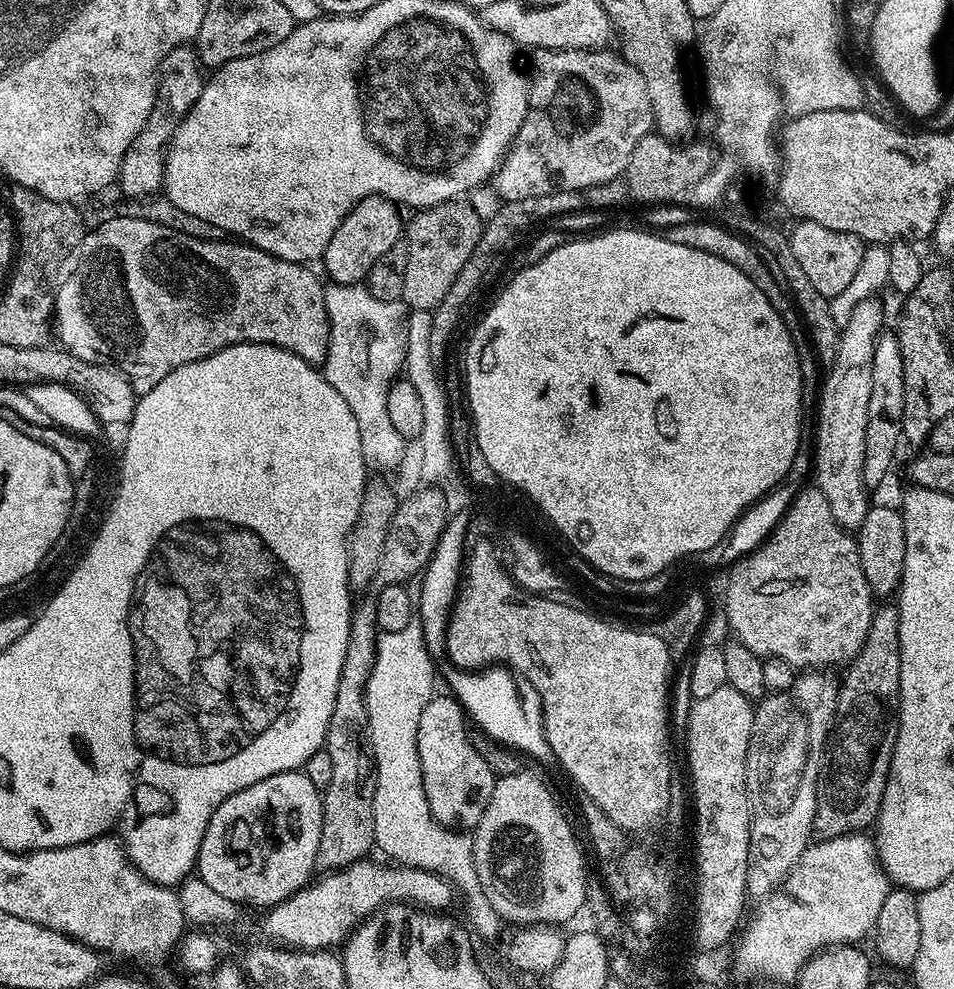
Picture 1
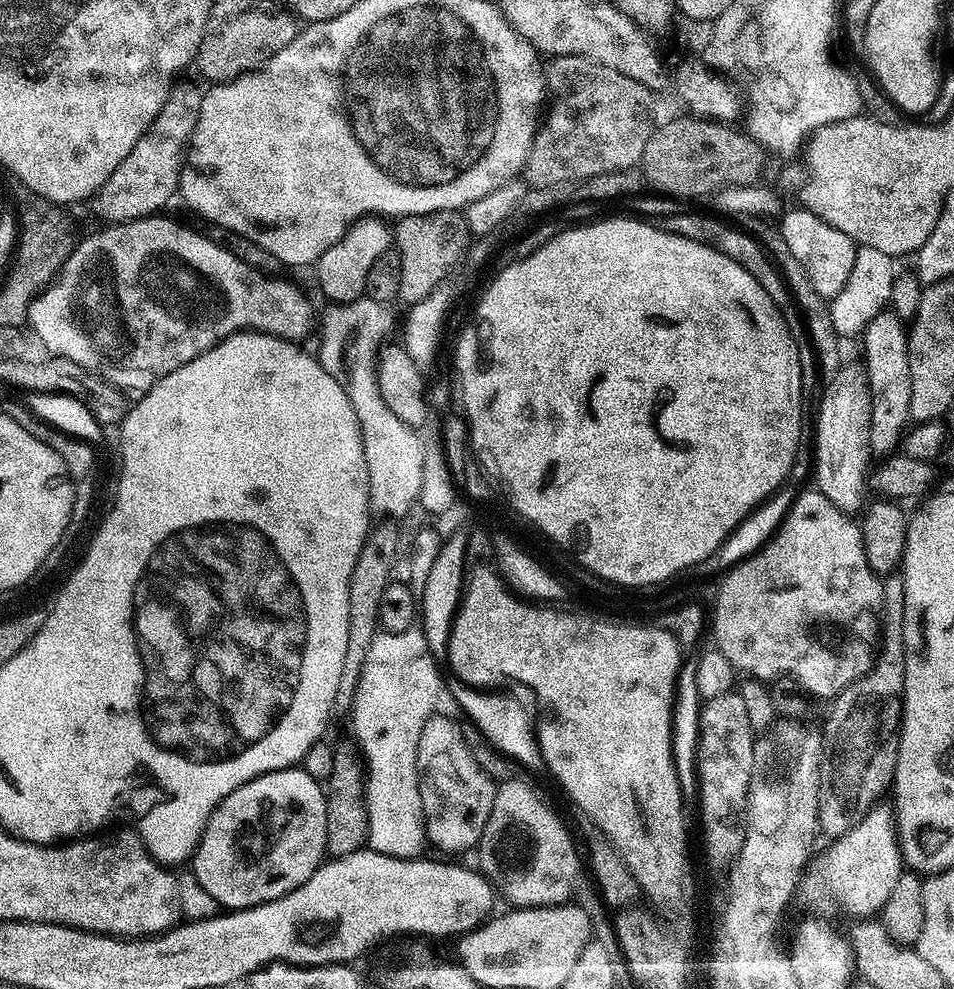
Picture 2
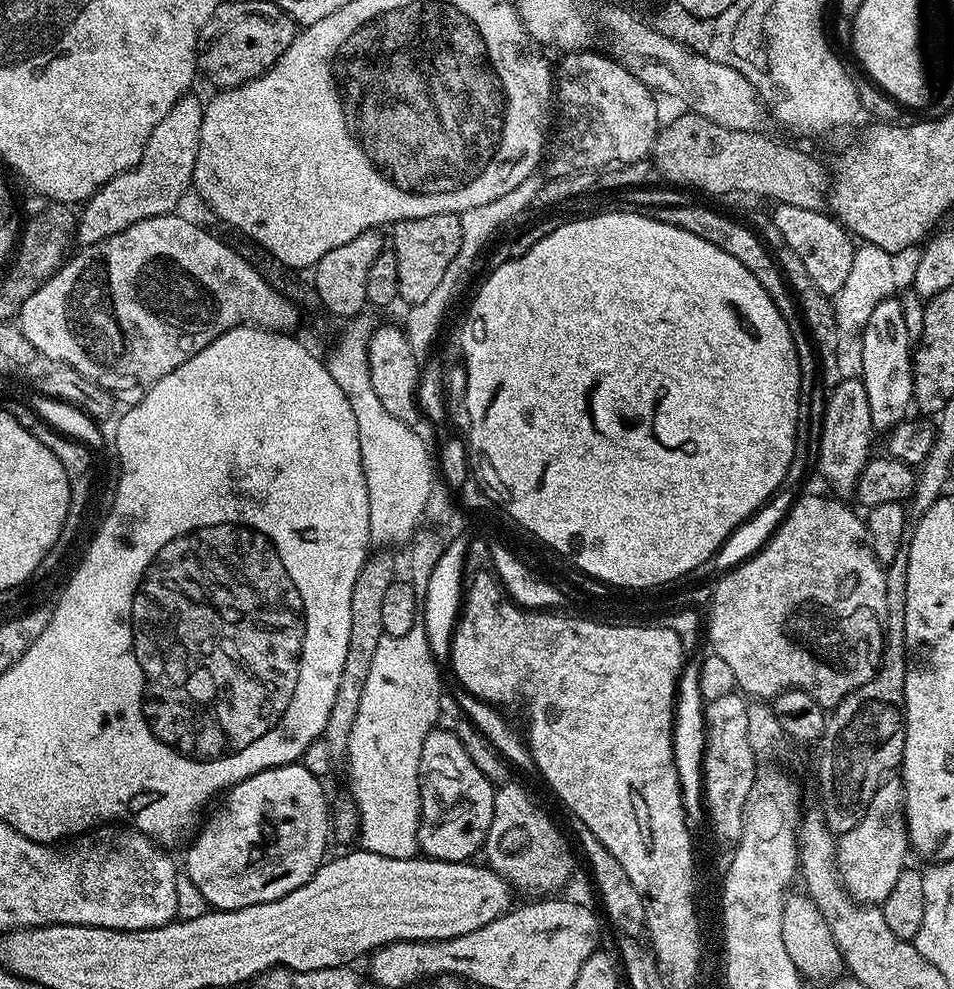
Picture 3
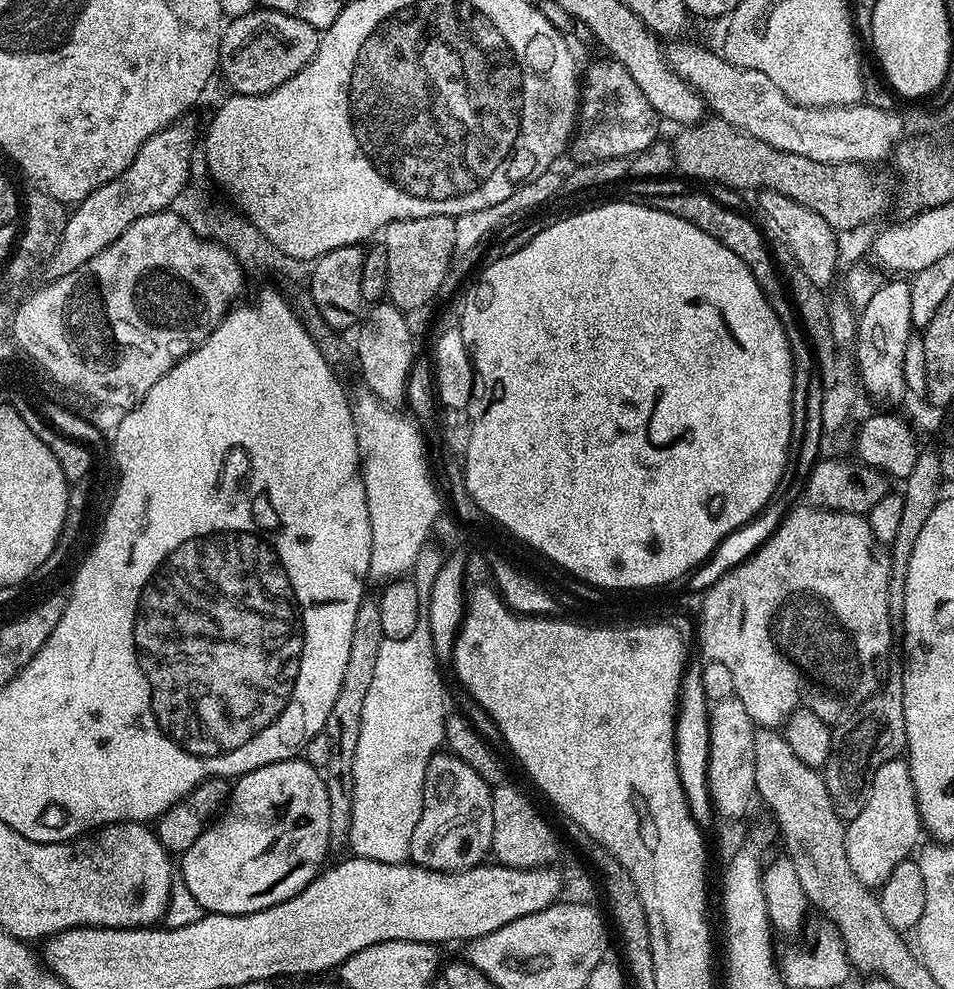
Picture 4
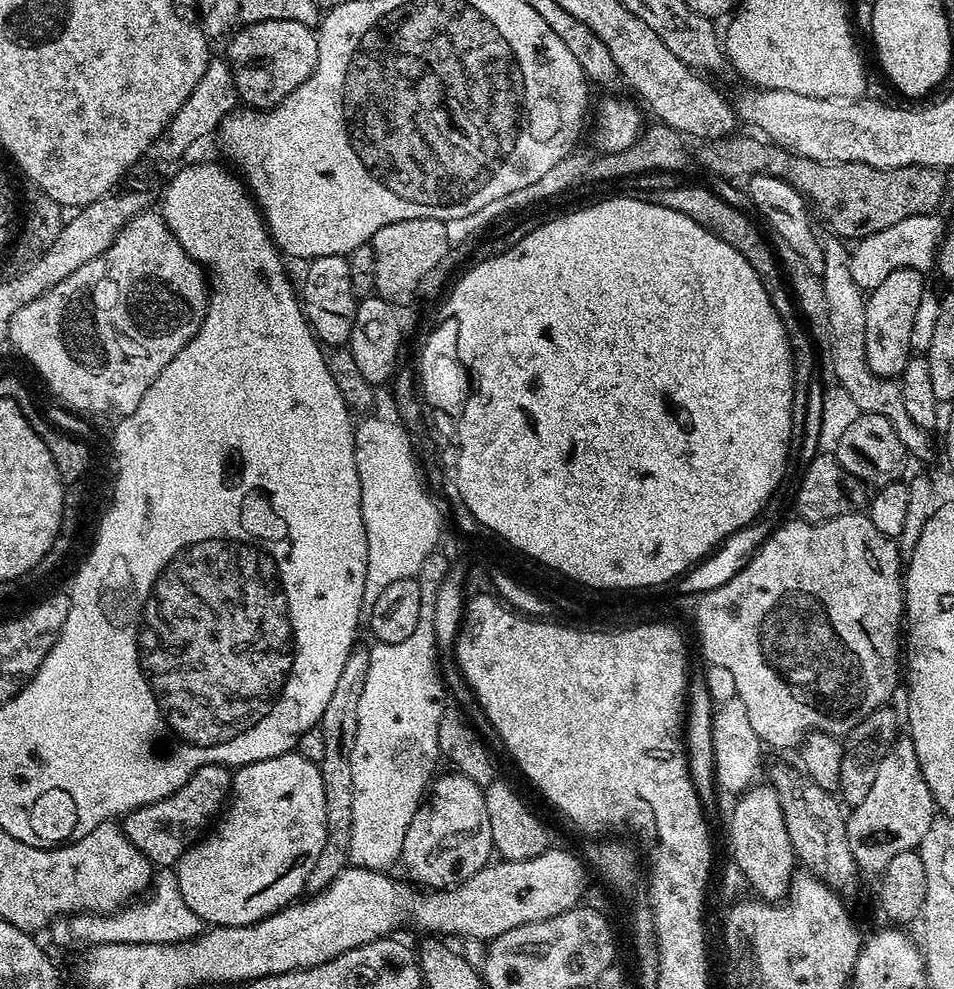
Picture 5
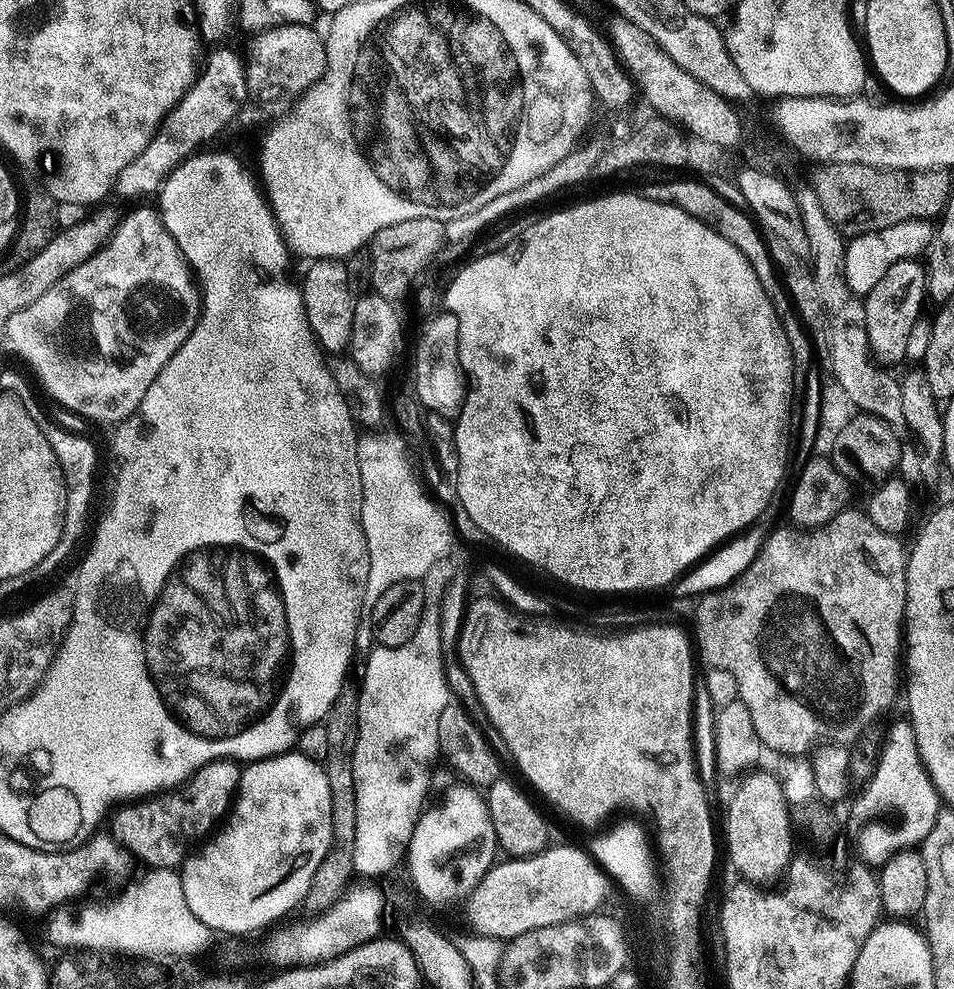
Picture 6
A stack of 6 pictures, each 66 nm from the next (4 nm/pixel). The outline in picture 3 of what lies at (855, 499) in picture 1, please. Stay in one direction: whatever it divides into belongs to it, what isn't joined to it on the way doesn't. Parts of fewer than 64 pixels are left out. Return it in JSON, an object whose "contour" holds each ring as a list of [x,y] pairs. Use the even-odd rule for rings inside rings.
{"contour":[[[859,378],[841,379],[827,393],[824,405],[824,429],[818,445],[818,468],[824,480],[833,488],[833,493],[851,493],[856,487],[860,472],[870,459],[874,429],[870,418],[870,402],[866,398],[866,386]]]}

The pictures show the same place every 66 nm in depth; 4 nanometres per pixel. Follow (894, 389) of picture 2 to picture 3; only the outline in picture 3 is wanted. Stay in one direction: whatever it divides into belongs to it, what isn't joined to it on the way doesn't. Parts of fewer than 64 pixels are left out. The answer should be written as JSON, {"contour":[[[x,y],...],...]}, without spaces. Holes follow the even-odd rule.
{"contour":[[[889,298],[878,302],[866,319],[860,339],[859,379],[866,386],[866,398],[870,402],[870,418],[877,433],[887,433],[909,415],[912,398],[912,353],[907,338],[903,308],[899,299]]]}

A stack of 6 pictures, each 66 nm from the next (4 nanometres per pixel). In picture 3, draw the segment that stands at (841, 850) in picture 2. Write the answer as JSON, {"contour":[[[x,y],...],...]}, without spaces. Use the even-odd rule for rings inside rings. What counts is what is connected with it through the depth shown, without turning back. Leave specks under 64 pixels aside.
{"contour":[[[889,778],[874,794],[862,822],[858,822],[854,830],[839,837],[834,861],[838,879],[841,885],[847,888],[853,900],[880,906],[890,894],[890,890],[894,890],[898,874],[904,872],[904,859],[907,856],[910,856],[910,845],[908,827],[904,821],[904,786],[899,779]]]}

